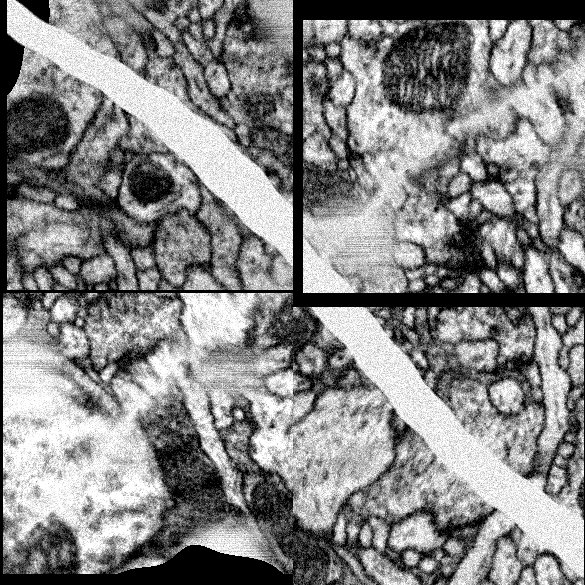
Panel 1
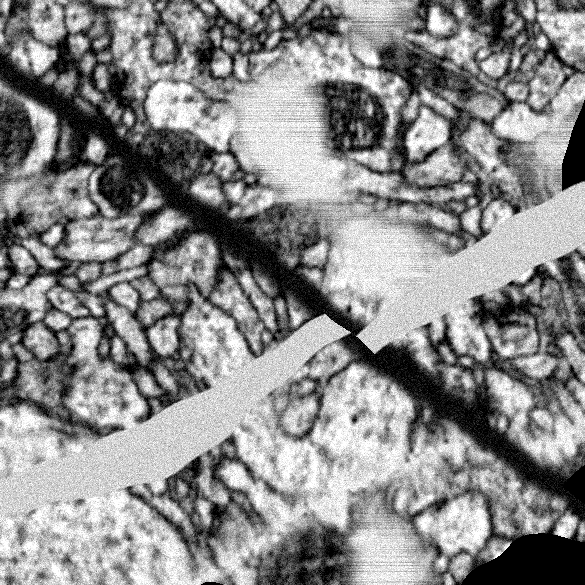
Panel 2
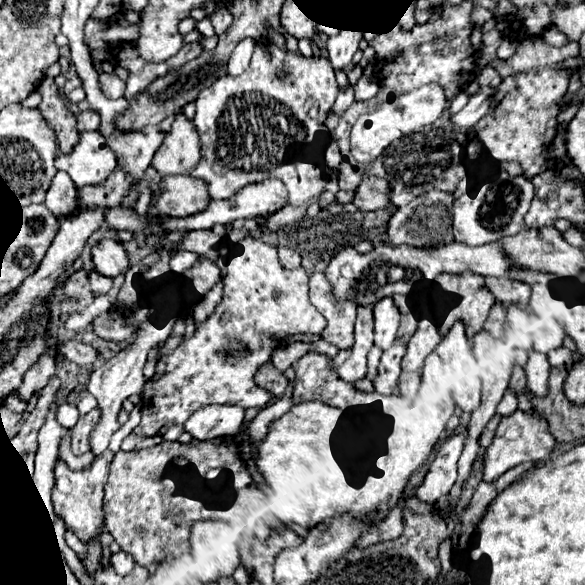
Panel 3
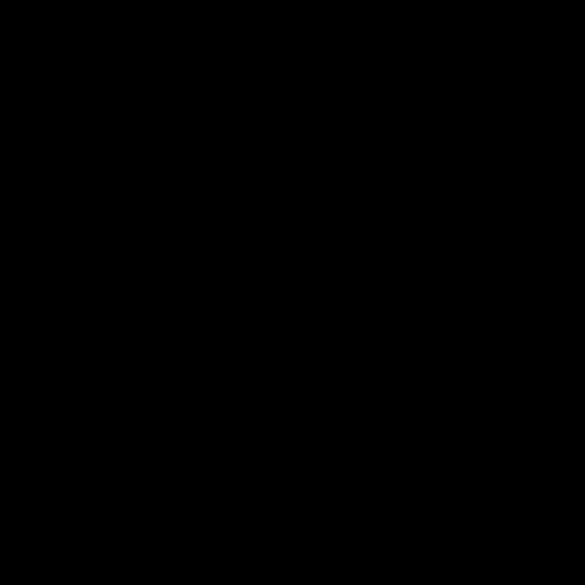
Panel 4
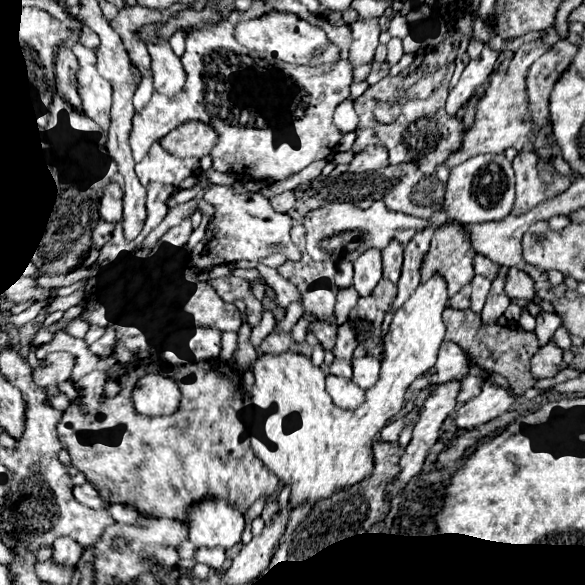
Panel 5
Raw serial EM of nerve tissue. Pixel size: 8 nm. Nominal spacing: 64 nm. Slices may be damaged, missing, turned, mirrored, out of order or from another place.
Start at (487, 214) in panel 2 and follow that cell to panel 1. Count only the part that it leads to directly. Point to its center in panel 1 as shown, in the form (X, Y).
(571, 185)

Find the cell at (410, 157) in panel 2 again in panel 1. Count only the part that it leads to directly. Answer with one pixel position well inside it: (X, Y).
(509, 56)

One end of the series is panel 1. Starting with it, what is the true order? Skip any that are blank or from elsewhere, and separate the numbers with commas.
1, 5, 3, 2

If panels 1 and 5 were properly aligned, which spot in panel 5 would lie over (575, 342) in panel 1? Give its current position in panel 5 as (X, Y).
(71, 349)

